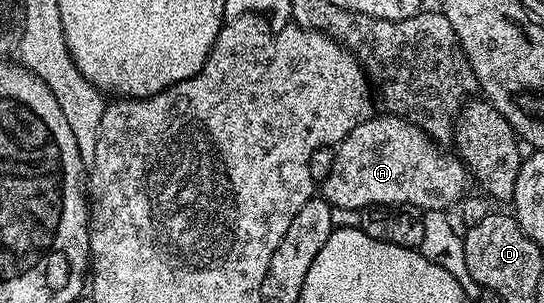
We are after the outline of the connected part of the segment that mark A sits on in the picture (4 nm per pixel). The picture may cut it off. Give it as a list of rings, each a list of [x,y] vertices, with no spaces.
[[[373,115],[368,120],[356,125],[344,136],[343,141],[335,146],[334,163],[330,175],[322,183],[322,196],[334,208],[354,208],[362,210],[367,205],[412,205],[415,209],[451,210],[451,205],[459,206],[462,198],[469,192],[470,174],[459,156],[451,152],[443,153],[441,146],[423,133],[414,123],[405,117],[391,115]]]

